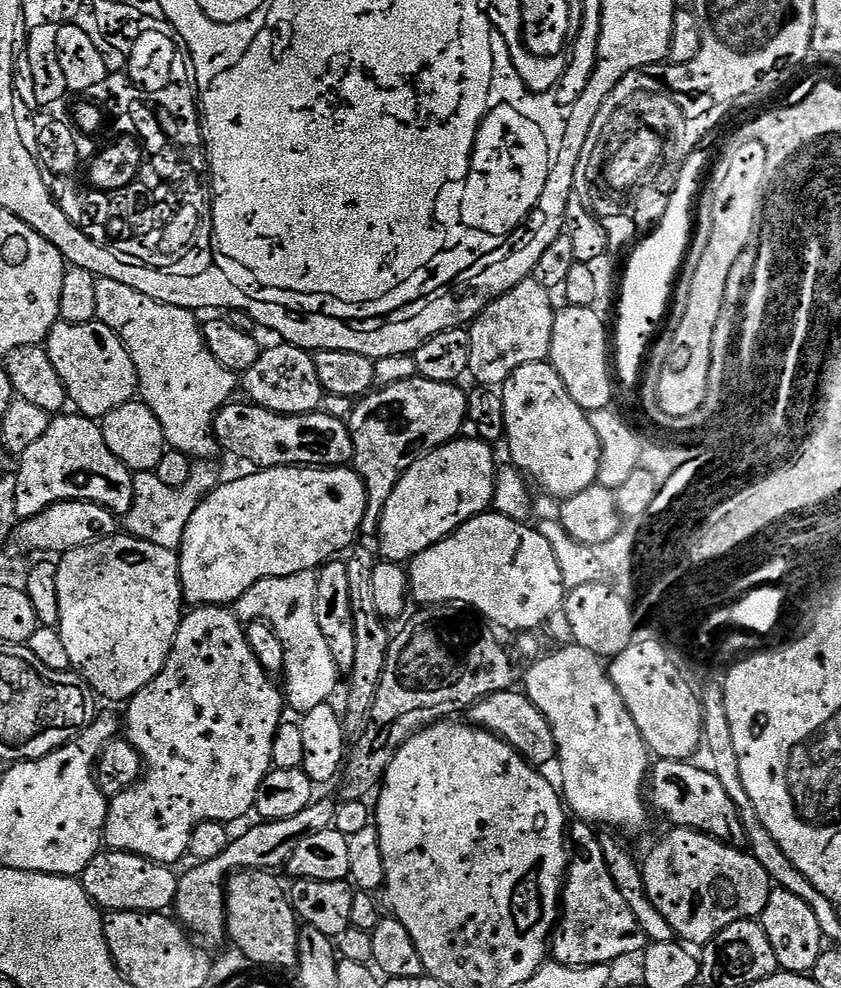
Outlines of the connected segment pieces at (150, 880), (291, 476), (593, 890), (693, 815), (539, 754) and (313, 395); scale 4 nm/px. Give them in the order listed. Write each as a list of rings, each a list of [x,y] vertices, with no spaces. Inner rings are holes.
[[[102,850],[86,866],[82,883],[86,894],[108,912],[150,912],[164,914],[175,905],[178,876],[169,865],[159,864],[129,852]]]
[[[289,466],[286,468],[266,468],[263,470],[249,471],[249,476],[240,476],[237,480],[225,479],[223,482],[217,484],[215,490],[209,494],[198,506],[198,510],[194,510],[194,515],[190,517],[190,522],[186,522],[186,534],[182,538],[178,549],[180,558],[180,581],[182,582],[182,590],[184,591],[184,603],[188,606],[232,606],[235,605],[238,598],[242,598],[242,594],[246,594],[246,590],[250,590],[250,586],[254,586],[254,582],[262,582],[271,576],[289,576],[290,574],[298,574],[299,572],[311,572],[319,569],[321,566],[328,563],[337,554],[343,553],[345,550],[351,549],[352,545],[356,543],[356,538],[360,534],[360,527],[362,526],[362,518],[364,511],[367,508],[367,491],[364,488],[363,480],[359,474],[348,466],[341,466],[338,468],[297,468]]]
[[[576,822],[566,832],[572,853],[562,889],[562,907],[550,941],[551,959],[562,966],[585,968],[612,964],[623,956],[639,957],[650,943],[642,926],[638,926],[638,918],[634,918],[634,910],[626,906],[618,894],[618,886],[614,886],[604,860],[604,845],[596,832],[587,822]]]
[[[659,759],[650,770],[648,800],[651,807],[664,814],[675,827],[704,832],[732,847],[747,845],[743,822],[722,782],[714,773],[700,770],[689,761]]]
[[[509,690],[490,694],[467,709],[466,716],[475,727],[482,728],[485,732],[493,732],[497,738],[507,742],[533,766],[545,766],[544,764],[551,760],[553,763],[557,759],[554,730],[550,730],[546,714],[542,714],[542,710],[538,710],[538,706],[534,706],[534,702],[530,702],[530,698],[523,691]]]
[[[287,342],[265,347],[258,362],[242,374],[242,392],[257,408],[265,408],[279,416],[301,416],[317,411],[323,405],[325,390],[318,382],[318,372],[312,361],[313,353]]]

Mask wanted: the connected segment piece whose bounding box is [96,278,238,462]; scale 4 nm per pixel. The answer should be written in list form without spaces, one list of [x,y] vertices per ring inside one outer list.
[[[97,279],[98,310],[96,319],[101,320],[126,346],[130,358],[136,367],[136,373],[140,379],[138,389],[139,399],[158,418],[158,422],[164,431],[164,443],[171,451],[181,452],[191,456],[193,461],[208,462],[212,455],[218,452],[214,425],[216,416],[225,404],[233,399],[238,392],[237,373],[226,370],[204,341],[204,330],[201,321],[196,321],[197,313],[191,308],[179,308],[158,302],[154,298],[146,298],[134,286],[122,286],[122,282]]]

